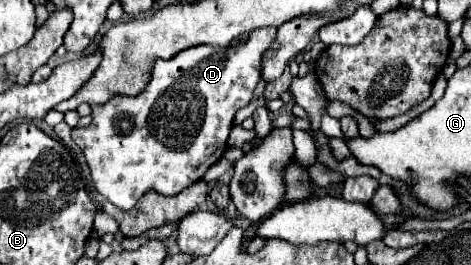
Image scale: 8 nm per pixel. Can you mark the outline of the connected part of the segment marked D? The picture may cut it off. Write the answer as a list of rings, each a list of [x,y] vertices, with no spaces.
[[[257,29],[257,33],[251,33],[249,39],[239,45],[197,45],[177,53],[169,61],[157,59],[153,77],[143,93],[137,97],[117,95],[105,105],[95,105],[91,113],[91,125],[75,127],[73,141],[87,159],[97,191],[115,207],[129,211],[145,191],[157,191],[165,197],[171,197],[195,181],[201,181],[205,171],[223,157],[235,113],[253,99],[253,91],[261,79],[261,59],[263,53],[273,45],[275,33],[277,29]]]

